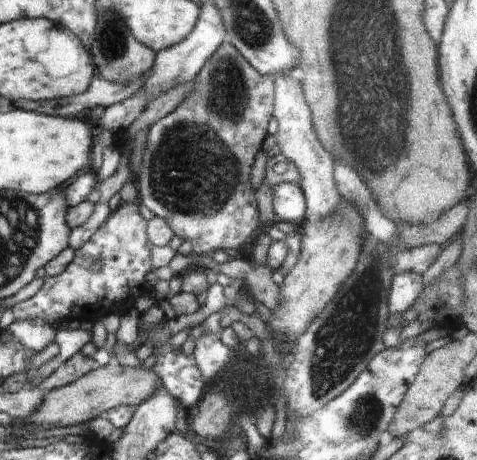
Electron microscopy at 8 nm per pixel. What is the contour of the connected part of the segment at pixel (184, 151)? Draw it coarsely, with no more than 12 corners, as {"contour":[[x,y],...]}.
{"contour":[[223,41],[150,126],[138,195],[196,254],[263,228],[274,79]]}

